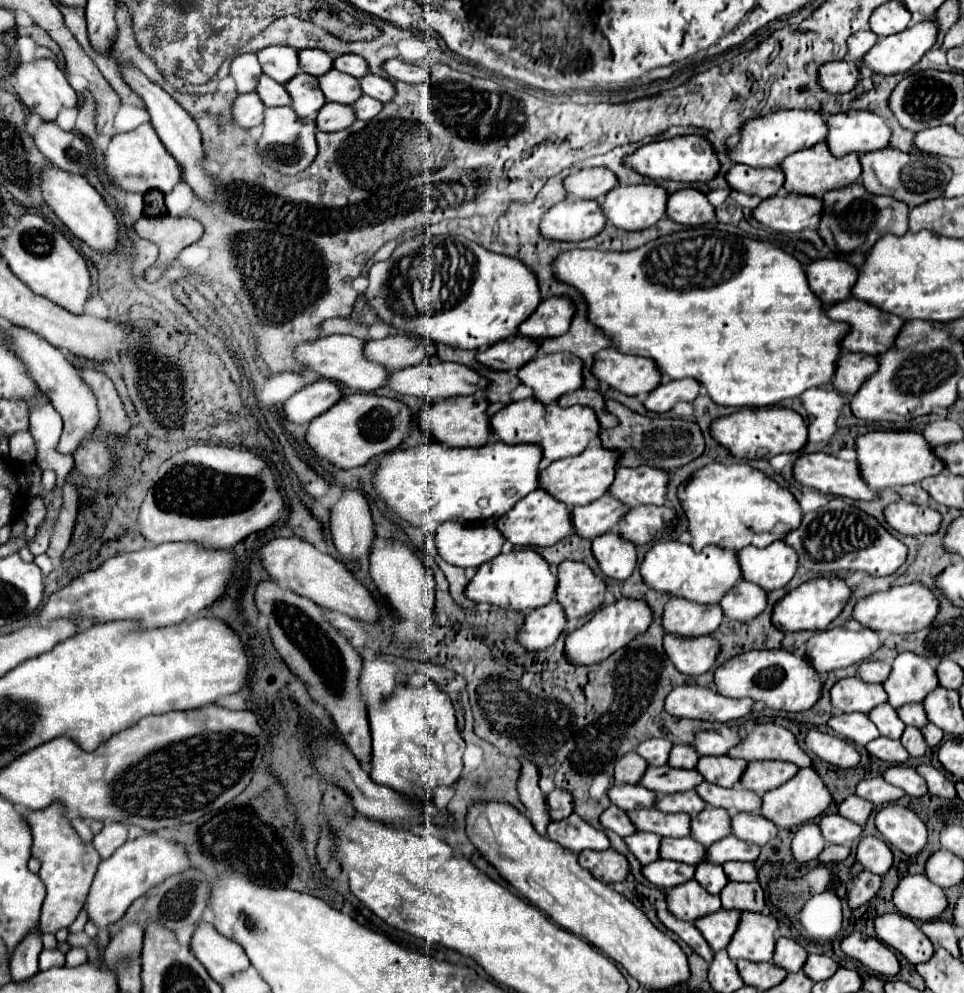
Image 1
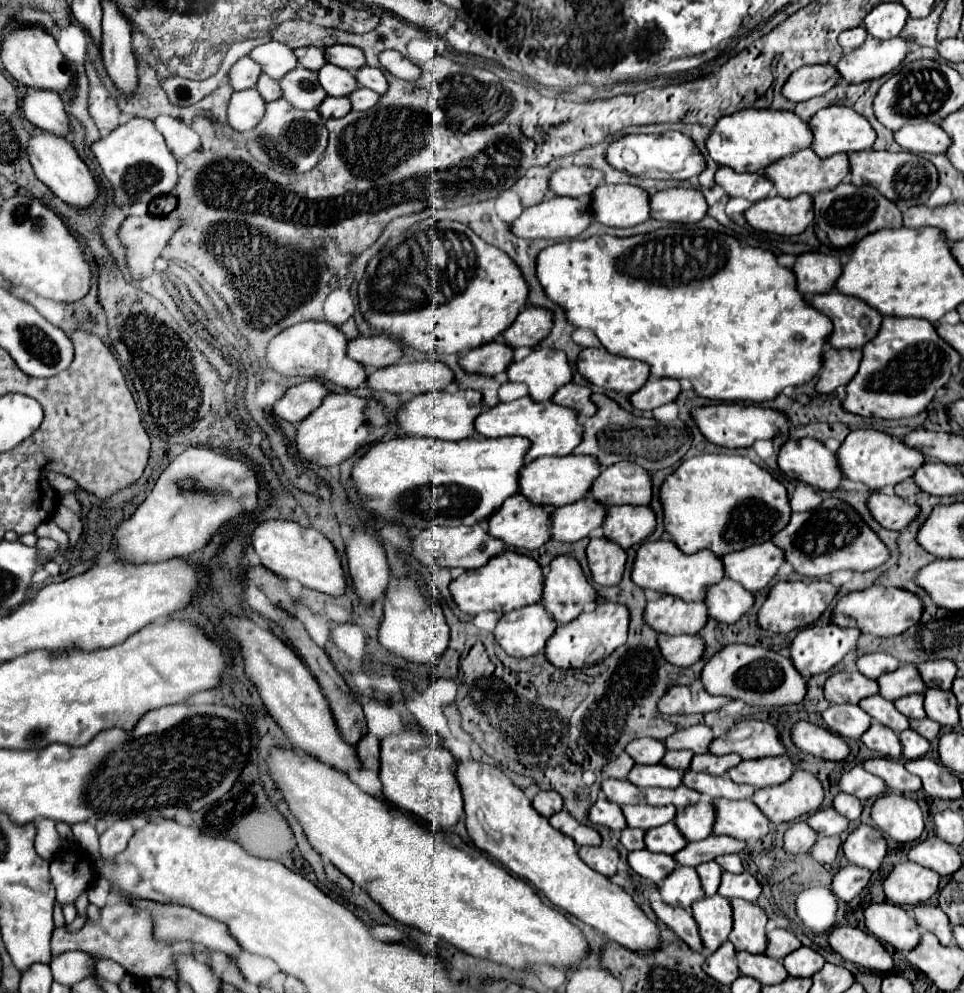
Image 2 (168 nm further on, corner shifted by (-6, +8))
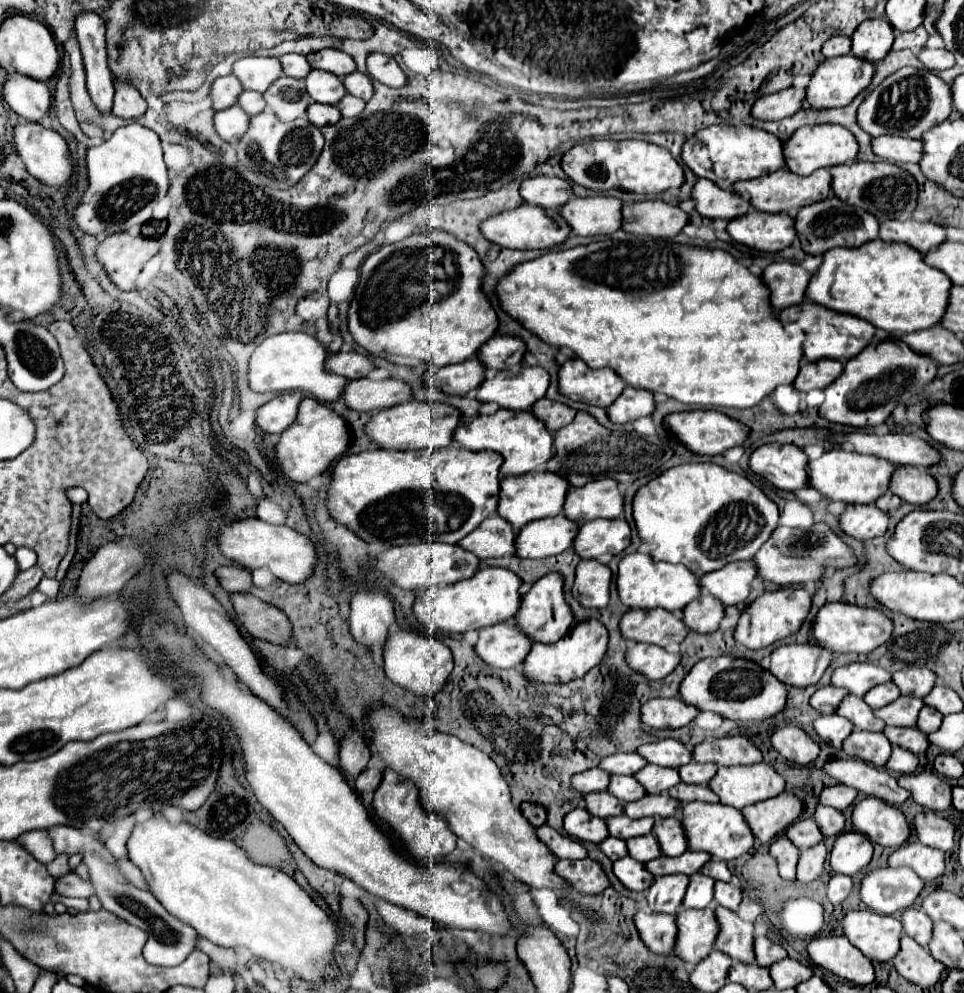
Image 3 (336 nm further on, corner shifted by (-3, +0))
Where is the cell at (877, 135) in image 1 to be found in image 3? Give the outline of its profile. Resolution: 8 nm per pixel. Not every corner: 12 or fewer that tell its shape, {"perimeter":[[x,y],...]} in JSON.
{"perimeter":[[838,124],[802,126],[784,142],[786,168],[808,176],[858,154]]}

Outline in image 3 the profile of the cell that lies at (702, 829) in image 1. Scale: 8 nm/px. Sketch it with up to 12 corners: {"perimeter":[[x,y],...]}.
{"perimeter":[[678,814],[656,818],[652,834],[664,856],[688,846]]}

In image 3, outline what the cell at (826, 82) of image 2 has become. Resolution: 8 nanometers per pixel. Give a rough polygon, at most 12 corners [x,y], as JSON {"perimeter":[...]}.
{"perimeter":[[786,88],[758,98],[756,120],[776,122],[798,112],[804,90]]}

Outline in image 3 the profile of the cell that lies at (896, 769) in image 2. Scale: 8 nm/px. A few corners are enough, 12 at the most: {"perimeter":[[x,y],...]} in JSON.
{"perimeter":[[828,760],[822,770],[898,806],[910,792],[896,778],[862,760]]}

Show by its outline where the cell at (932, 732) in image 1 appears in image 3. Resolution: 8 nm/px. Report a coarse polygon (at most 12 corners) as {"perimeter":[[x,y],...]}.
{"perimeter":[[886,726],[892,746],[912,754],[928,748],[926,734],[918,728]]}

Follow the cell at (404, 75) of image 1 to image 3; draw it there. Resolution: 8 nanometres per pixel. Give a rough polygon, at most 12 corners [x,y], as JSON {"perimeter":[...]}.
{"perimeter":[[368,56],[368,76],[390,88],[406,84],[406,74],[392,56]]}

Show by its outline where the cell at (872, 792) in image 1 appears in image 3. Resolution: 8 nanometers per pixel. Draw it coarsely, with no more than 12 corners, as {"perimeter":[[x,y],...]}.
{"perimeter":[[844,784],[822,790],[818,804],[846,810],[856,798]]}

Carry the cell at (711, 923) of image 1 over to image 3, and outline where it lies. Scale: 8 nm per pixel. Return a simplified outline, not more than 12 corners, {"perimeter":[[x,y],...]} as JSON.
{"perimeter":[[680,908],[676,952],[695,965],[714,950],[714,910]]}

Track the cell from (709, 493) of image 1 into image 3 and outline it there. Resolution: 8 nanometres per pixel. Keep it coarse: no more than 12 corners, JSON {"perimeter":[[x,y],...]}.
{"perimeter":[[680,464],[638,488],[652,560],[698,578],[750,560],[778,508],[748,478]]}

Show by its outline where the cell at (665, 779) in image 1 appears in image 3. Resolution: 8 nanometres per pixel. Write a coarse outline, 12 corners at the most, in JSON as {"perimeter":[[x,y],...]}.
{"perimeter":[[610,776],[608,792],[622,802],[646,796],[632,776]]}

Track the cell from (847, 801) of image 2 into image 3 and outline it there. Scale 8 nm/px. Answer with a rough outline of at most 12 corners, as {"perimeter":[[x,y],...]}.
{"perimeter":[[816,806],[814,820],[824,836],[840,836],[844,814]]}

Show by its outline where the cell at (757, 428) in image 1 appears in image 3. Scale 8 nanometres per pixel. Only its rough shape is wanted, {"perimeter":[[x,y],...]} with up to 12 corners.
{"perimeter":[[714,410],[674,412],[664,426],[694,454],[740,446],[748,428]]}

